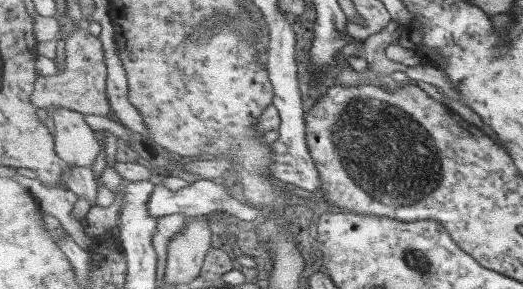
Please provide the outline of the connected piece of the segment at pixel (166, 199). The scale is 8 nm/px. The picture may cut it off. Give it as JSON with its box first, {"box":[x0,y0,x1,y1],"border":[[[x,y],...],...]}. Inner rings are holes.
{"box":[148,179,262,224],"border":[[[212,179],[191,180],[191,185],[182,187],[178,190],[168,190],[162,183],[155,185],[154,194],[148,200],[148,211],[154,217],[163,217],[170,214],[184,214],[185,218],[197,218],[201,215],[217,214],[222,216],[234,216],[240,222],[250,224],[257,221],[262,216],[262,212],[252,205],[242,204],[238,202],[230,190],[222,184],[212,182]]]}

